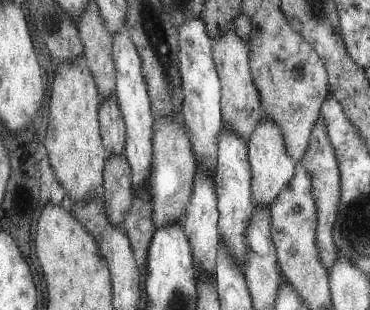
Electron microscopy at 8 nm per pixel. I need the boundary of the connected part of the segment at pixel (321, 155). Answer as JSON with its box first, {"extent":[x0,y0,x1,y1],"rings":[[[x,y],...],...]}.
{"extent":[299,119,340,270],"rings":[[[322,119],[317,120],[315,128],[311,132],[308,140],[307,152],[301,157],[299,161],[304,169],[308,172],[311,178],[312,194],[316,202],[316,242],[317,250],[319,250],[320,261],[325,266],[325,270],[333,264],[337,258],[335,242],[332,238],[332,230],[336,220],[337,211],[339,210],[340,202],[340,170],[335,150],[328,138],[327,127]]]}

